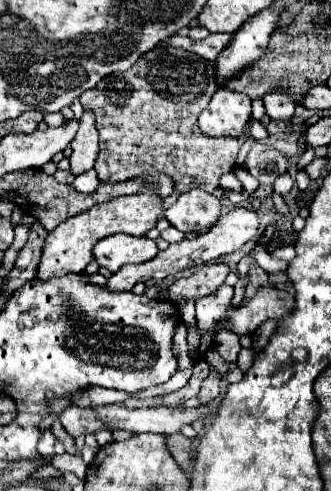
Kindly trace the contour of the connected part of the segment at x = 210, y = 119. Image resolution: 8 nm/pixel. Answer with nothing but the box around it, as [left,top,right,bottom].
[200,87,250,137]

